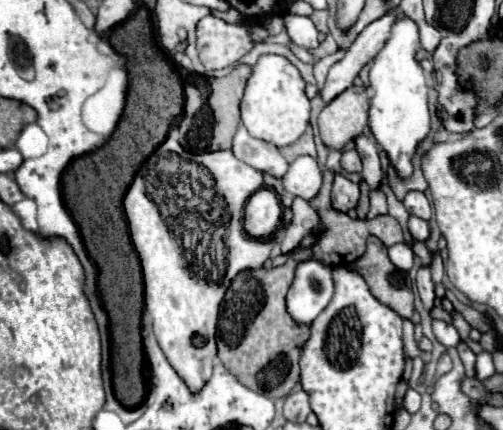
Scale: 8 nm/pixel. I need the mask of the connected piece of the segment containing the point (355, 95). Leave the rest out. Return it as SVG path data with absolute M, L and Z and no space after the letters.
M352 86L334 98L318 116L322 142L332 150L342 150L368 126L368 96L362 86Z

